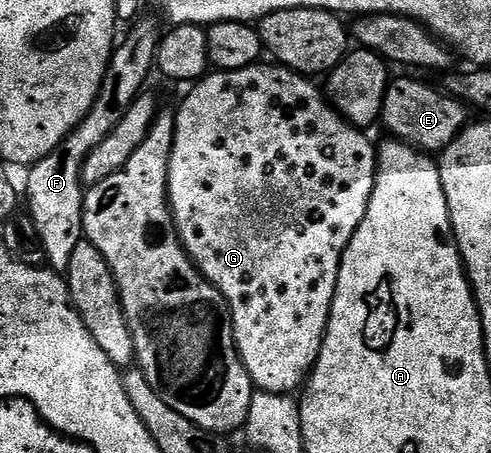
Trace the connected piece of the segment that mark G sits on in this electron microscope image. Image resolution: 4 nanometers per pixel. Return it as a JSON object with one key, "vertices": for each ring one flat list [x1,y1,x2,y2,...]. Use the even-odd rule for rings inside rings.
{"vertices":[[280,65,261,66,244,67,238,71,214,70,188,88,189,96,182,101,181,108,175,111,177,132,169,158,169,208,173,211,177,238,181,240,189,258,229,302,229,310,233,312,233,336,237,342,237,352,241,354,243,365,253,379,254,388,276,395,288,395,306,382,309,372,317,364,335,297,335,285,339,281,339,265,351,237,355,237,355,229,359,229,359,221,363,221,367,213,367,205,375,189,378,148,375,143,373,147,362,128,353,126,335,110,322,88,313,84,316,82,312,78]]}

